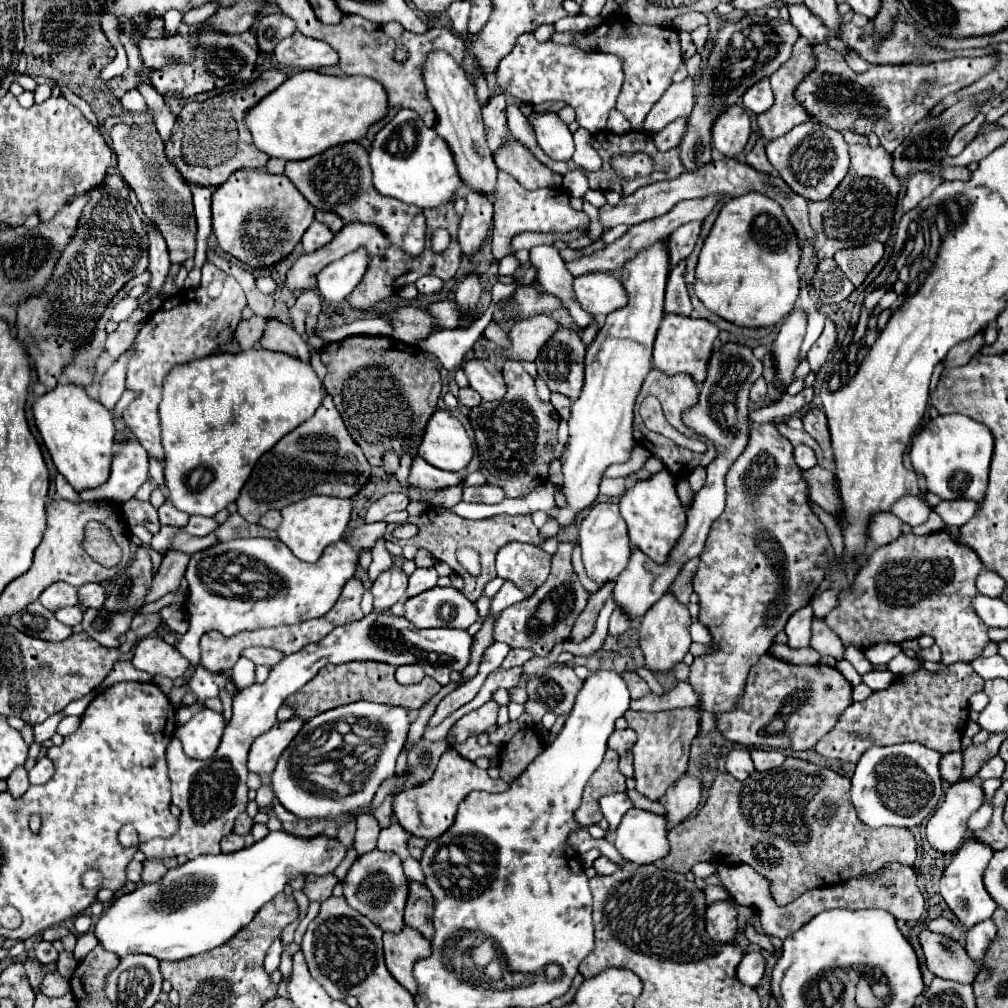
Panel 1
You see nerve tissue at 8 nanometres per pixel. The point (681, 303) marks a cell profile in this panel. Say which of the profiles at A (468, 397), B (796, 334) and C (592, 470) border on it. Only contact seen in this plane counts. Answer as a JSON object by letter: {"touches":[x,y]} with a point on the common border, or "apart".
{"A":"apart","B":"apart","C":{"touches":[664,291]}}

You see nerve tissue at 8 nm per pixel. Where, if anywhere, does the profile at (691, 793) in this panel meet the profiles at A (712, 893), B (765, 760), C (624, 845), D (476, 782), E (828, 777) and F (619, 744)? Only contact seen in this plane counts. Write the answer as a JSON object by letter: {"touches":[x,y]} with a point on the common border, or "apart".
{"A":"apart","B":"apart","C":{"touches":[666,823]},"D":"apart","E":{"touches":[683,821]},"F":"apart"}

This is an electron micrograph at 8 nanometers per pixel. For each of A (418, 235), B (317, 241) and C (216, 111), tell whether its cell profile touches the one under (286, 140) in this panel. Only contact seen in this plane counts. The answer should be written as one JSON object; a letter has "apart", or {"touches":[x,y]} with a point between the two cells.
{"A":{"touches":[324,150]},"B":"apart","C":{"touches":[247,125]}}

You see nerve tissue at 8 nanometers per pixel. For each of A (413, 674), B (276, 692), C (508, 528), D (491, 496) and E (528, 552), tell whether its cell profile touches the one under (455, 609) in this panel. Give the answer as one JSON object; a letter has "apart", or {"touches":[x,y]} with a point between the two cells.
{"A":"apart","B":{"touches":[431,627]},"C":{"touches":[466,597]},"D":"apart","E":"apart"}

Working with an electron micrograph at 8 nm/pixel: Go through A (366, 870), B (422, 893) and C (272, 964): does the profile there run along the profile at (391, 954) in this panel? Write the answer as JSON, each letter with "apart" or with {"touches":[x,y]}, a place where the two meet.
{"A":{"touches":[395,932]},"B":{"touches":[418,932]},"C":"apart"}

